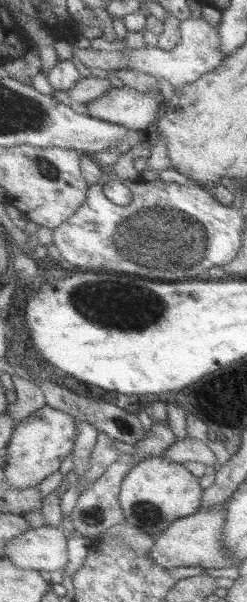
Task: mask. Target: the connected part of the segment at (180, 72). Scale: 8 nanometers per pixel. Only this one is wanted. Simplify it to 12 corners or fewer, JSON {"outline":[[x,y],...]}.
{"outline":[[187,17],[168,51],[122,49],[125,69],[173,88],[217,68],[217,25]]}

